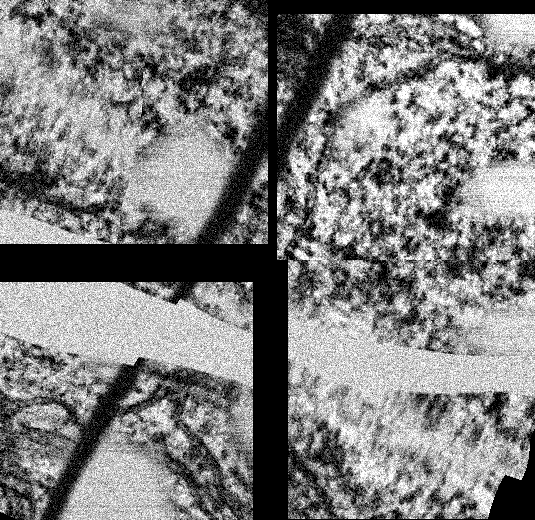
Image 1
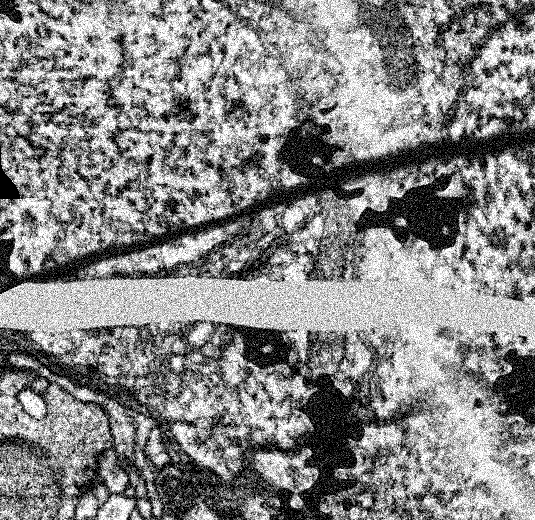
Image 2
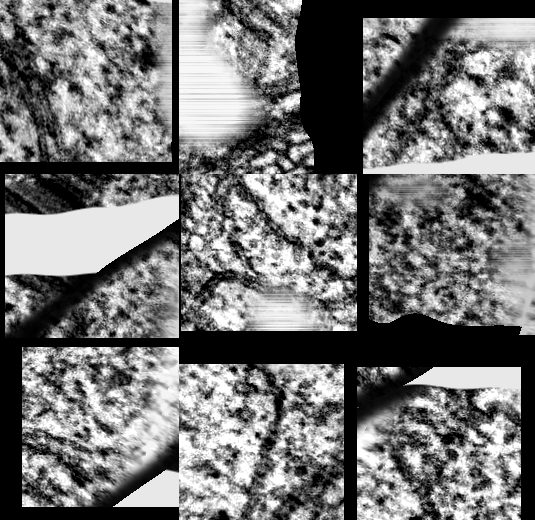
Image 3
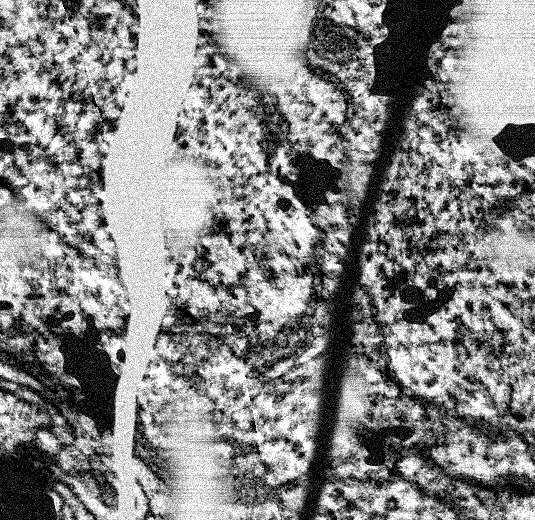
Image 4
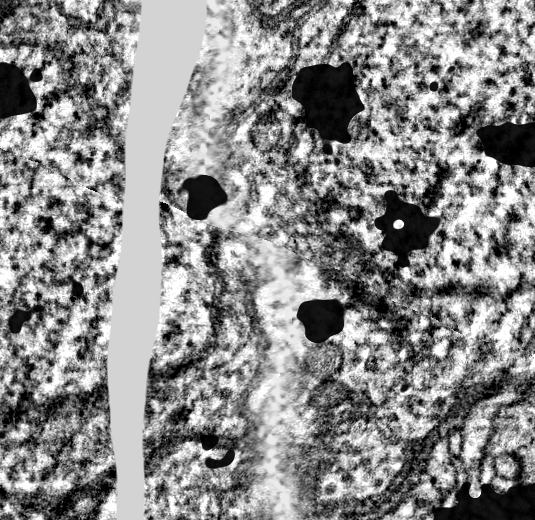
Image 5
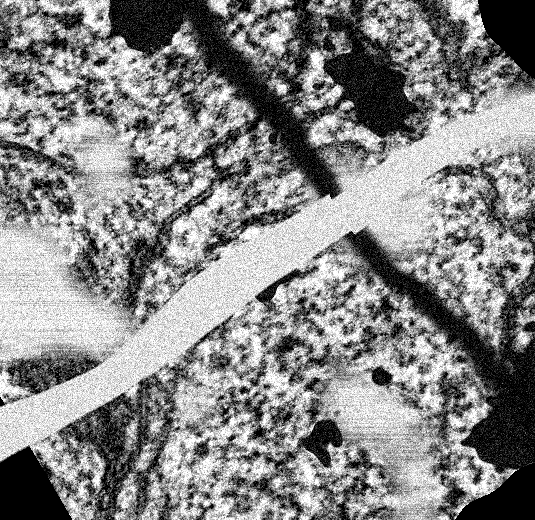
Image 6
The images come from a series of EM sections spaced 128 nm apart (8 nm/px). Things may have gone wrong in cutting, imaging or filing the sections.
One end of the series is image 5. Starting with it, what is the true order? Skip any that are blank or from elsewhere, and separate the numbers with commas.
5, 2, 6, 4, 1, 3

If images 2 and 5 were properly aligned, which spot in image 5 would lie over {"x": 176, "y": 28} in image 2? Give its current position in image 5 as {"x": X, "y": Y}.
{"x": 411, "y": 15}

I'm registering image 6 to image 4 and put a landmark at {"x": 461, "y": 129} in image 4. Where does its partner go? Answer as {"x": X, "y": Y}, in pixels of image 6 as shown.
{"x": 92, "y": 87}

